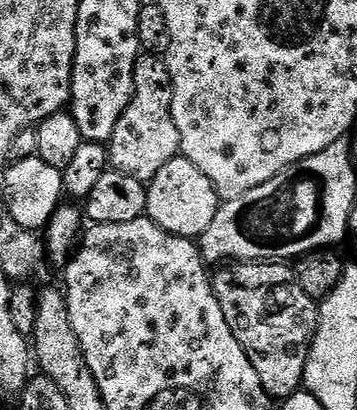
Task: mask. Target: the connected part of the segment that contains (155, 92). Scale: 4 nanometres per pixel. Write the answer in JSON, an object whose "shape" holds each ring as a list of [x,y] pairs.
{"shape":[[[140,53],[133,68],[133,92],[121,120],[117,120],[117,128],[113,128],[113,136],[107,146],[107,157],[110,169],[121,172],[125,176],[133,176],[133,180],[150,184],[153,176],[169,164],[169,160],[180,157],[179,133],[177,124],[173,124],[173,80],[169,76],[166,57],[158,54]]]}

